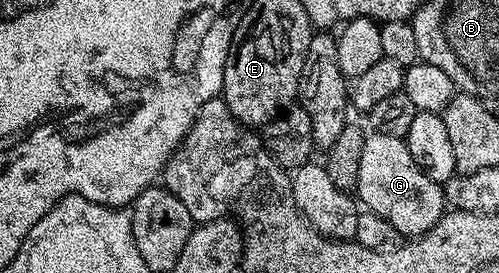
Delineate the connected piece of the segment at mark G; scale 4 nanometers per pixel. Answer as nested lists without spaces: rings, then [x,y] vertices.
[[[372,133],[365,138],[355,194],[367,210],[386,217],[401,237],[425,235],[446,213],[443,186],[422,173],[404,139],[389,135]]]

